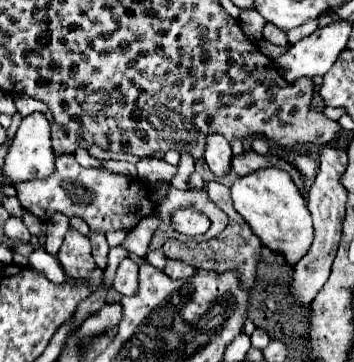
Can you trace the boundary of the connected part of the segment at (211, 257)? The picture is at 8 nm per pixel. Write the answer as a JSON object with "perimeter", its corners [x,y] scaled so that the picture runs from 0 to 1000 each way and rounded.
{"perimeter":[[[616,500],[588,506],[588,539],[599,544],[599,555],[633,577],[633,588],[644,594],[644,627],[610,649],[605,660],[593,660],[588,671],[508,671],[497,660],[480,660],[463,671],[458,693],[475,715],[508,715],[554,743],[576,743],[576,749],[610,749],[610,754],[633,754],[633,749],[667,749],[667,760],[678,760],[678,793],[689,793],[695,804],[712,793],[718,782],[718,760],[723,760],[723,727],[740,693],[740,671],[734,660],[706,638],[701,616],[667,588],[667,577],[655,572],[655,550],[650,550],[650,522]]]}

